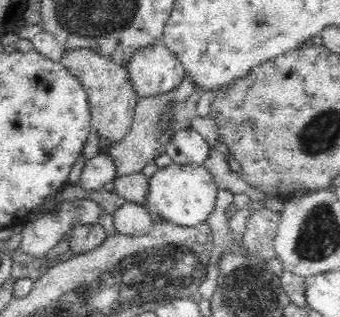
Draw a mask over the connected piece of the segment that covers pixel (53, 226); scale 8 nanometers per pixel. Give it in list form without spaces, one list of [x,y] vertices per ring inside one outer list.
[[[89,199],[64,202],[57,214],[26,223],[18,249],[26,255],[42,258],[59,242],[70,241],[75,225],[97,225],[102,211],[97,202]]]

